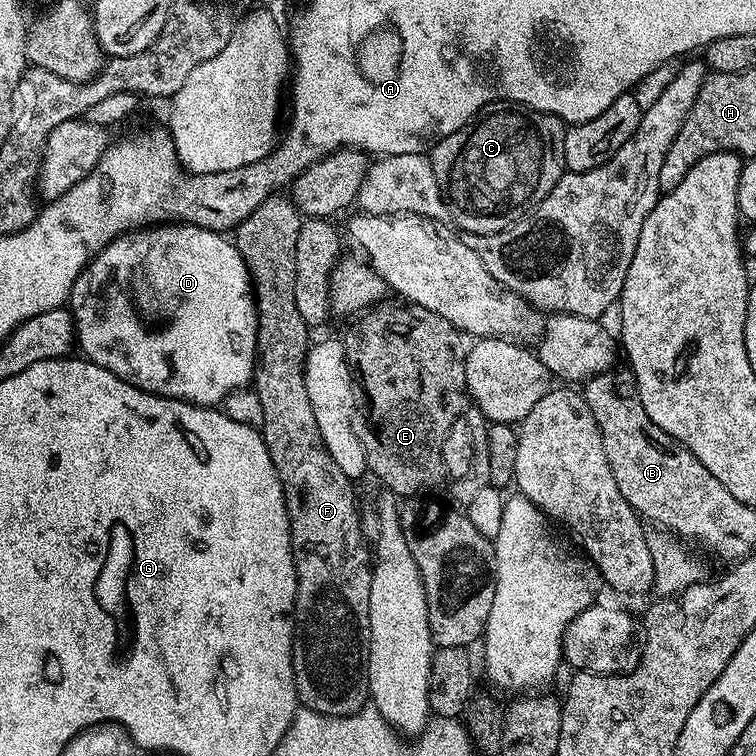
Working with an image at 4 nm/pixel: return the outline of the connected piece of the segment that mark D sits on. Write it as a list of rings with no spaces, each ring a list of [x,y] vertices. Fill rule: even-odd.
[[[165,222],[155,226],[137,228],[135,232],[125,232],[111,240],[88,265],[78,274],[70,297],[72,321],[76,327],[76,343],[83,359],[91,364],[110,370],[122,382],[140,388],[143,392],[153,392],[156,396],[169,396],[172,400],[187,400],[189,404],[205,406],[219,405],[236,388],[245,387],[253,379],[256,370],[256,297],[252,291],[252,279],[248,277],[248,267],[235,243],[227,235],[211,232],[193,224]]]

